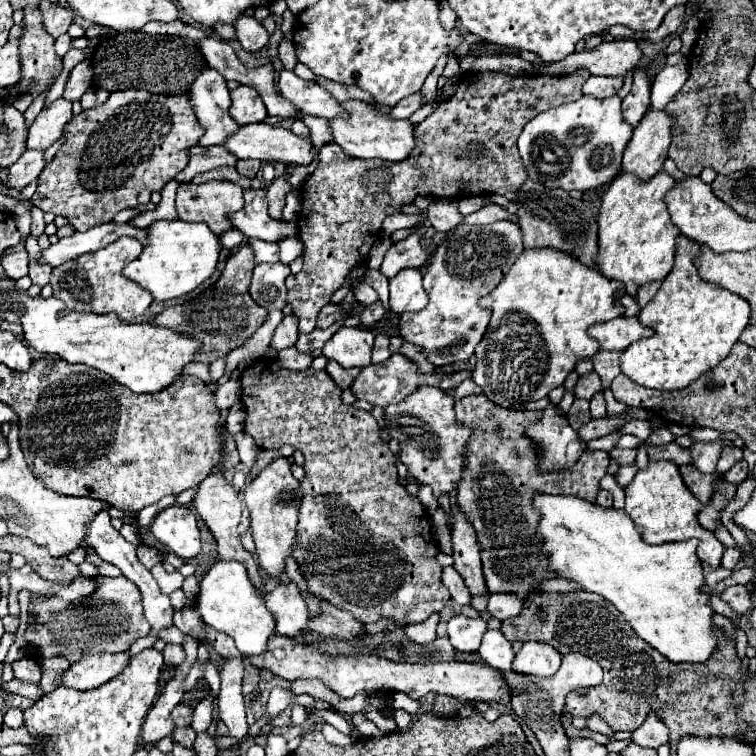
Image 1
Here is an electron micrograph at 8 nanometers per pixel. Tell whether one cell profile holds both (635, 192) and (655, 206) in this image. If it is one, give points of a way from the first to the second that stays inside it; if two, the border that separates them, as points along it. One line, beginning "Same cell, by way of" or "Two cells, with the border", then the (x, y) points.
Same cell, by way of (638, 207)

